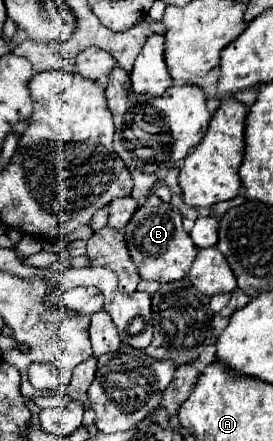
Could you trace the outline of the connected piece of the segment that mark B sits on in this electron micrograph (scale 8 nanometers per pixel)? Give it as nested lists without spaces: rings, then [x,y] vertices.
[[[150,195],[136,209],[132,221],[128,221],[122,233],[130,257],[138,267],[140,279],[166,283],[166,281],[178,281],[188,275],[188,269],[196,257],[196,245],[192,243],[190,235],[182,229],[182,217],[170,203],[164,203],[156,195]]]

